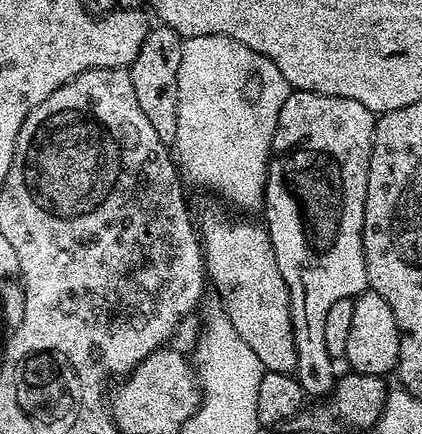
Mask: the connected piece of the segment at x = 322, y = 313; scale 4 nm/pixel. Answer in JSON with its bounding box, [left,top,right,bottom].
[262,91,377,398]

